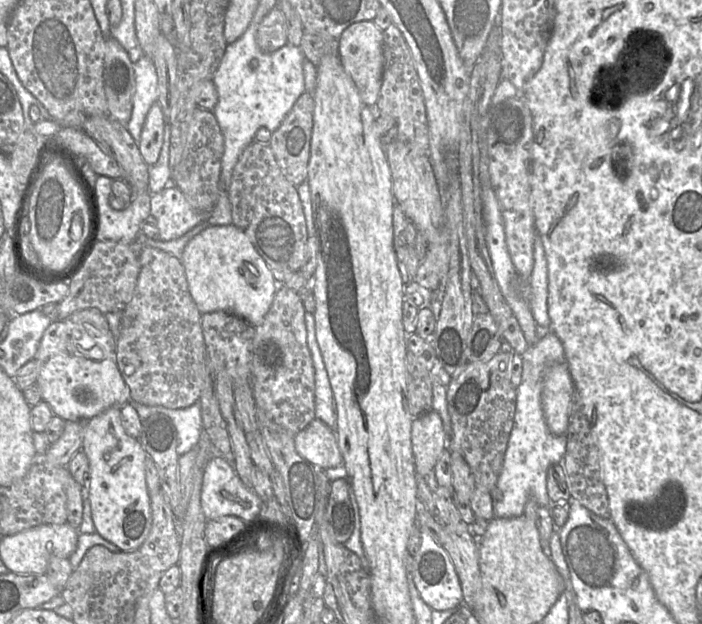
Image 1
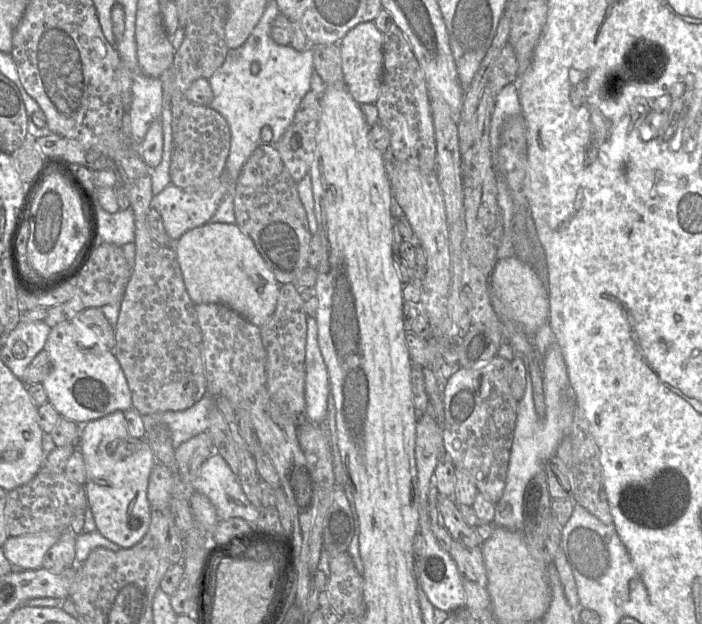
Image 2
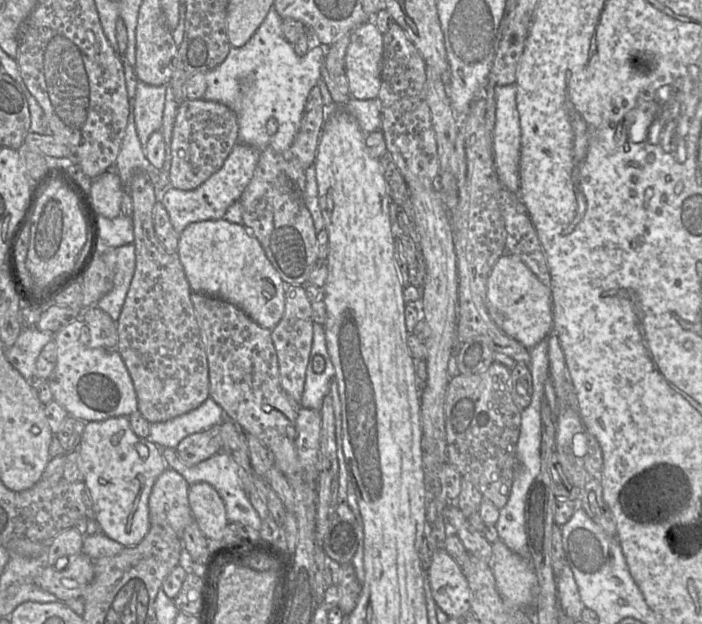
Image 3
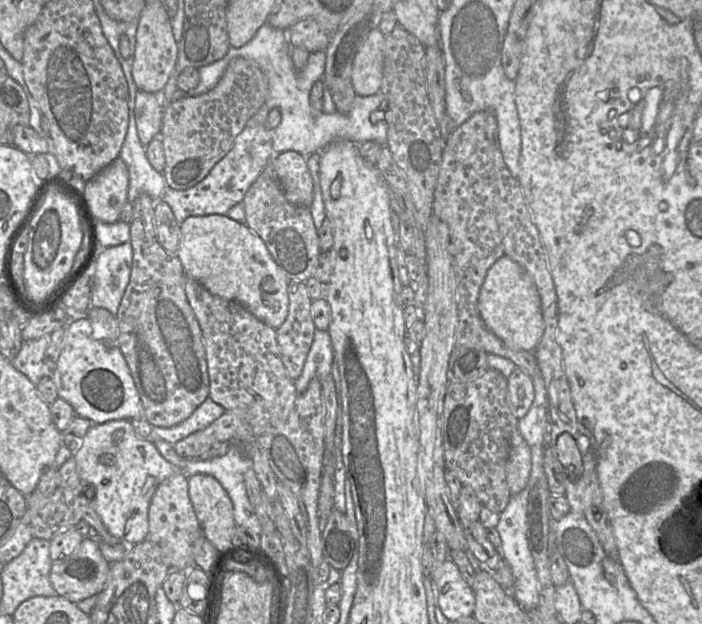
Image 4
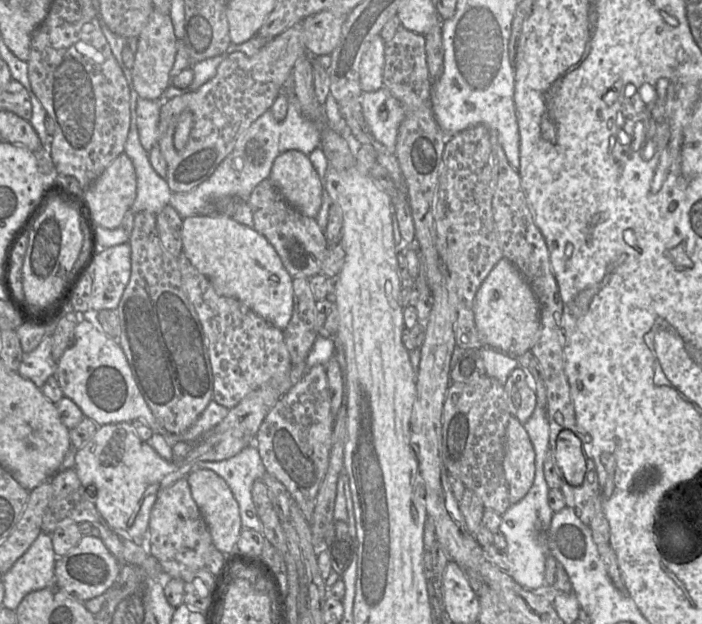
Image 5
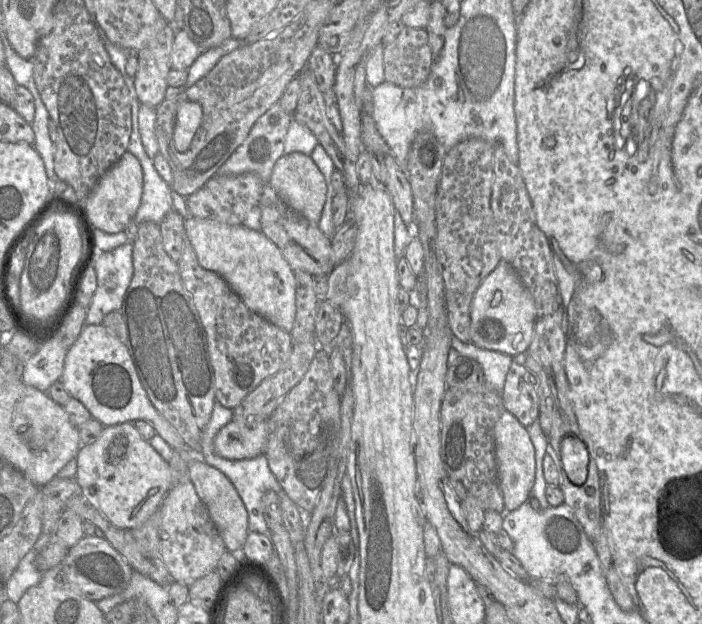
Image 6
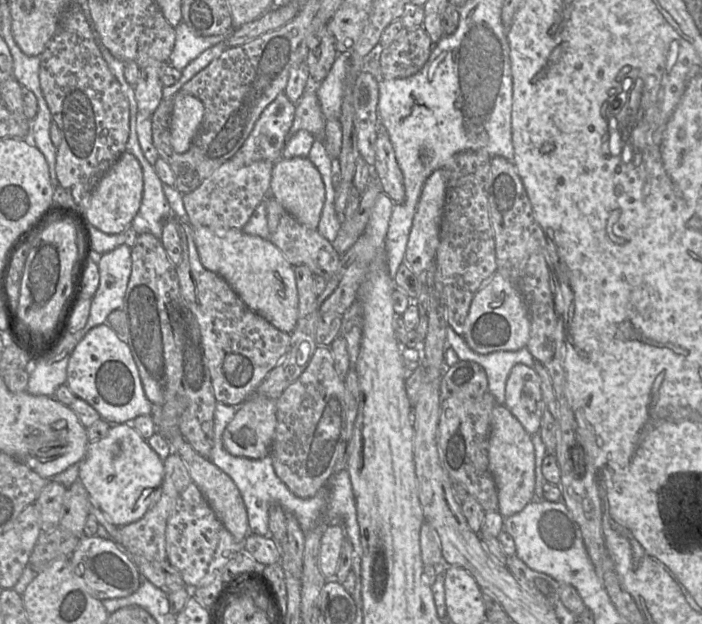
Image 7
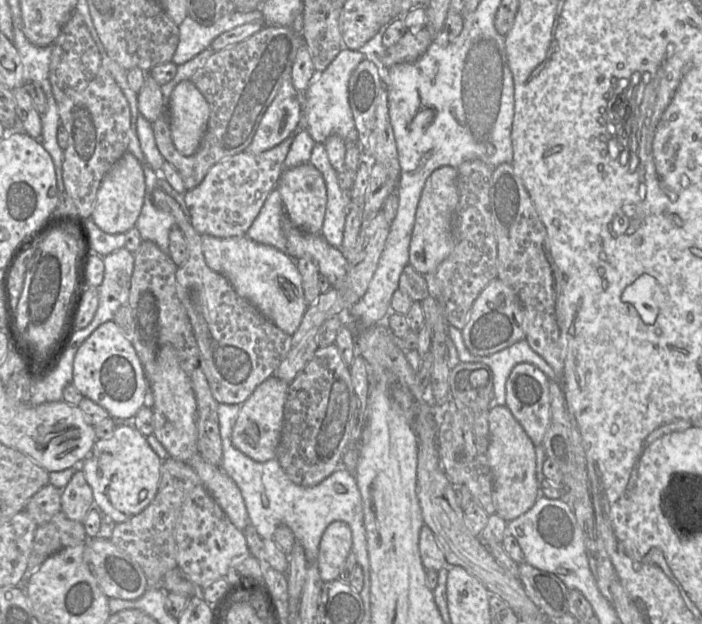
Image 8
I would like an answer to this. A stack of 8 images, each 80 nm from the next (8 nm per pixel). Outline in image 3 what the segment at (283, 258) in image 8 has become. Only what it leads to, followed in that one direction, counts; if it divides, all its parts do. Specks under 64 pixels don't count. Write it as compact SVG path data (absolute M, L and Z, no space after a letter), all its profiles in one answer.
M225 219L191 223L179 236L177 254L193 292L227 301L269 330L281 320L285 308L285 282L266 257L259 241L243 224Z

